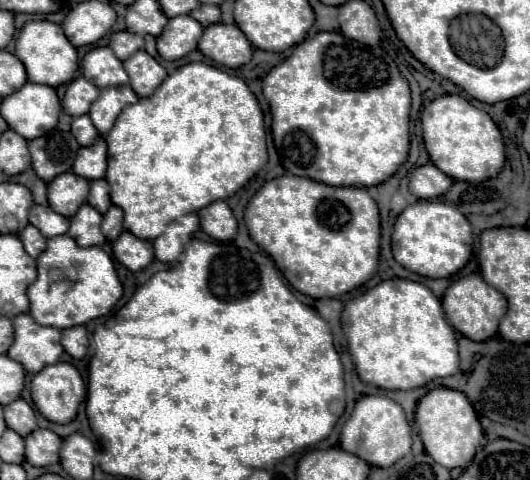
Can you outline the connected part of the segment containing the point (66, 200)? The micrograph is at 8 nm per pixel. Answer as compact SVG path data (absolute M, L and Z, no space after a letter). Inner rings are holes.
M61 173L49 183L49 207L63 217L73 217L85 203L89 193L89 181L75 177L75 173Z

